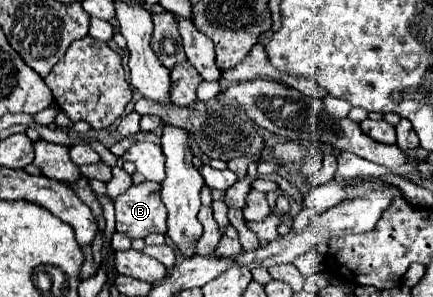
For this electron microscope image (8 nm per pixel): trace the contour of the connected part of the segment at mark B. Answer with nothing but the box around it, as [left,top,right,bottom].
[116,183,166,239]

